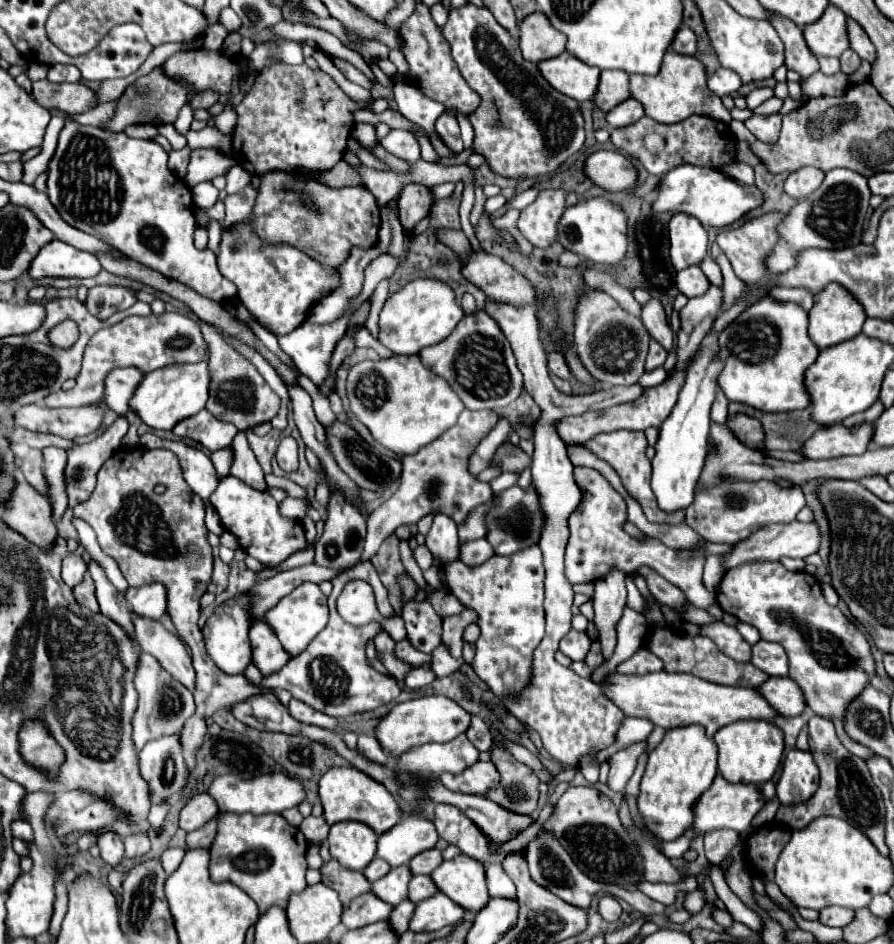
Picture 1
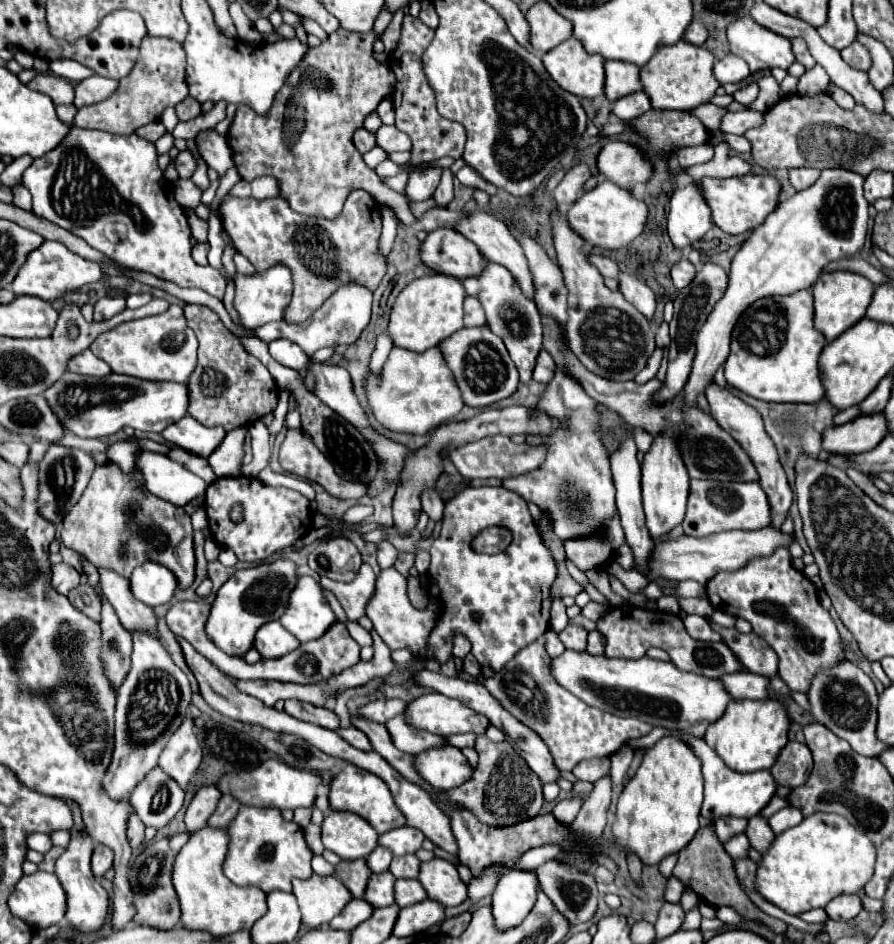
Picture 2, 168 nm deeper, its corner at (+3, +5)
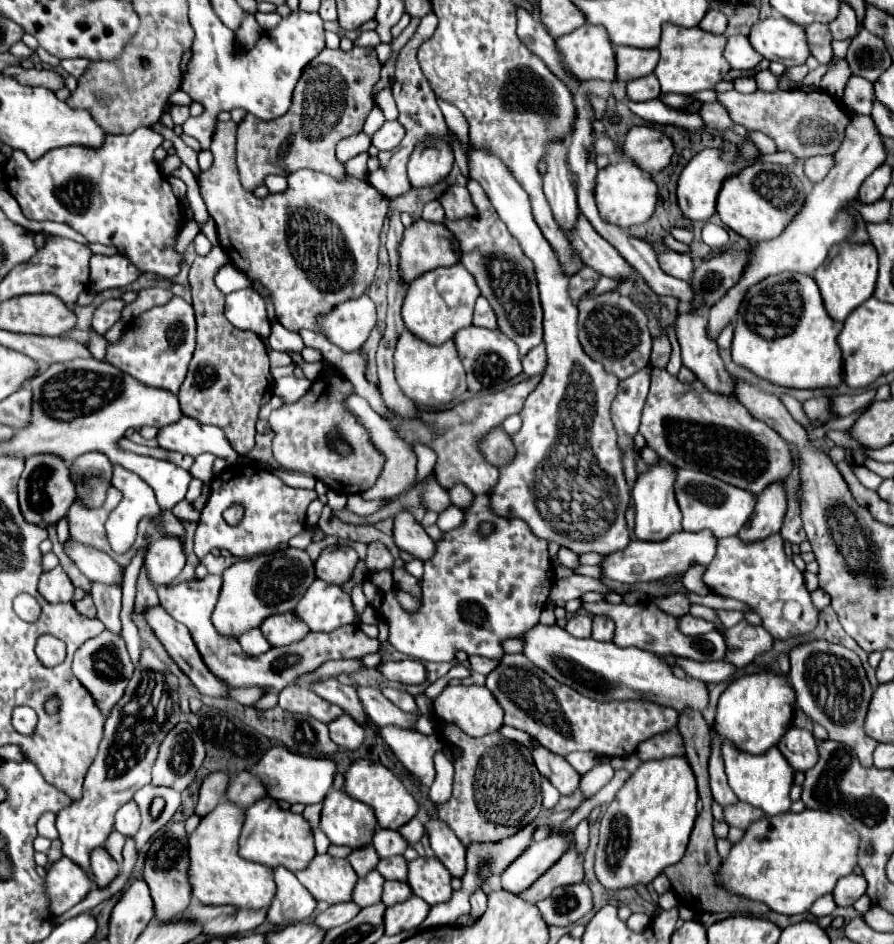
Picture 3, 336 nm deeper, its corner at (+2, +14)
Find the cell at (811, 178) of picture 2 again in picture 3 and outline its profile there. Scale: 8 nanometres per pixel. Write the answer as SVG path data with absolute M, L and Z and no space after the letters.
M820 155L820 157L810 157L804 161L804 173L806 177L816 183L816 181L822 181L826 177L826 173L830 171L832 167L832 157L830 155Z

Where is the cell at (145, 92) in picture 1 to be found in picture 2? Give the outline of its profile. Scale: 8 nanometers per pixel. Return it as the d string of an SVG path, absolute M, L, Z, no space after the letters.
M147 36L139 46L139 56L131 74L121 78L117 90L103 102L79 108L79 112L73 118L73 126L129 136L137 128L157 122L167 106L177 106L185 96L187 96L187 82L185 82L183 44L175 42L173 38Z

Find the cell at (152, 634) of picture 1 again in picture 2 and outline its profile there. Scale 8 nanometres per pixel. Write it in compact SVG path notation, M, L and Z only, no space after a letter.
M99 568L99 584L109 600L109 604L115 608L121 624L129 630L151 630L155 634L155 614L153 608L147 608L143 602L139 602L129 588L129 580L119 576L117 572L109 568Z

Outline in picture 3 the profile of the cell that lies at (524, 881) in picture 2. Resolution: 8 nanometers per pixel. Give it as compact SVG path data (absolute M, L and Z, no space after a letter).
M552 831L552 835L544 841L532 843L516 861L508 865L508 869L500 875L502 889L508 893L522 893L528 889L542 873L546 873L568 849L572 835L564 835L560 831Z

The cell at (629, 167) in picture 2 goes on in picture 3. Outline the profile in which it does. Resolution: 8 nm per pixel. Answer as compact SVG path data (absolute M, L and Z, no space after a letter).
M632 127L622 143L622 153L642 171L654 175L670 163L674 147L672 141L658 129Z

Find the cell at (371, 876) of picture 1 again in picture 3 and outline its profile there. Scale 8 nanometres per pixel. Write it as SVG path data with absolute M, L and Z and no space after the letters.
M382 827L376 829L376 833L374 833L374 849L380 855L380 859L392 857L392 855L402 855L406 847L408 847L408 843L402 839L402 835L398 831L382 829Z

